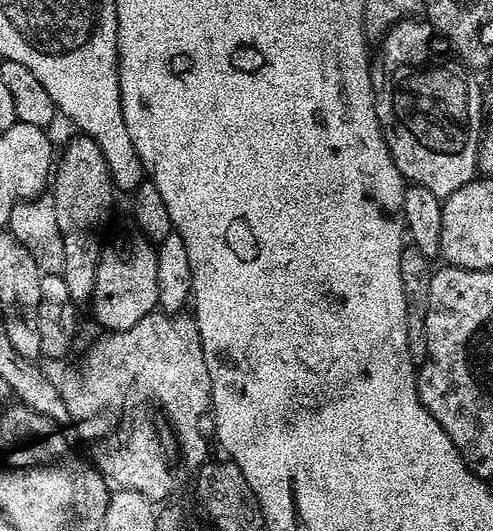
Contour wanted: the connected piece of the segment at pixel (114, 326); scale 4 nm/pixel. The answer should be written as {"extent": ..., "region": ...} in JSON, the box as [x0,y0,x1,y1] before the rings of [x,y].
{"extent":[89,233,159,333],"region":[[[119,233],[104,244],[97,263],[97,279],[93,283],[93,295],[89,308],[104,326],[104,330],[116,333],[141,323],[145,315],[156,312],[159,303],[157,287],[157,249],[142,233]]]}

